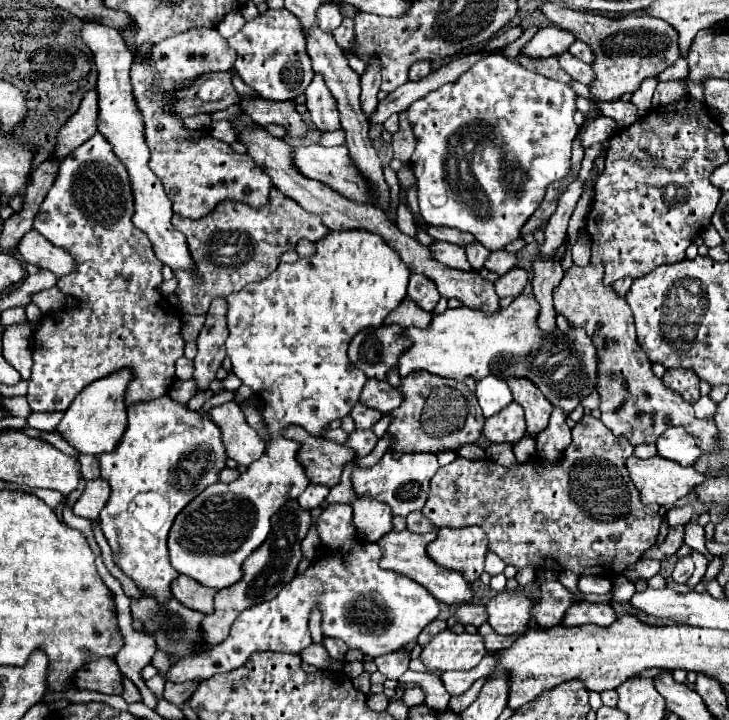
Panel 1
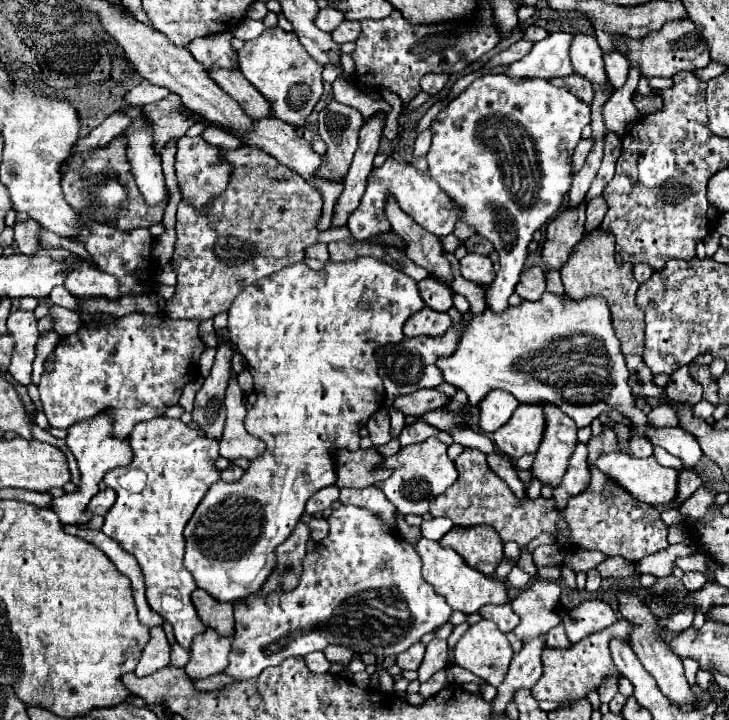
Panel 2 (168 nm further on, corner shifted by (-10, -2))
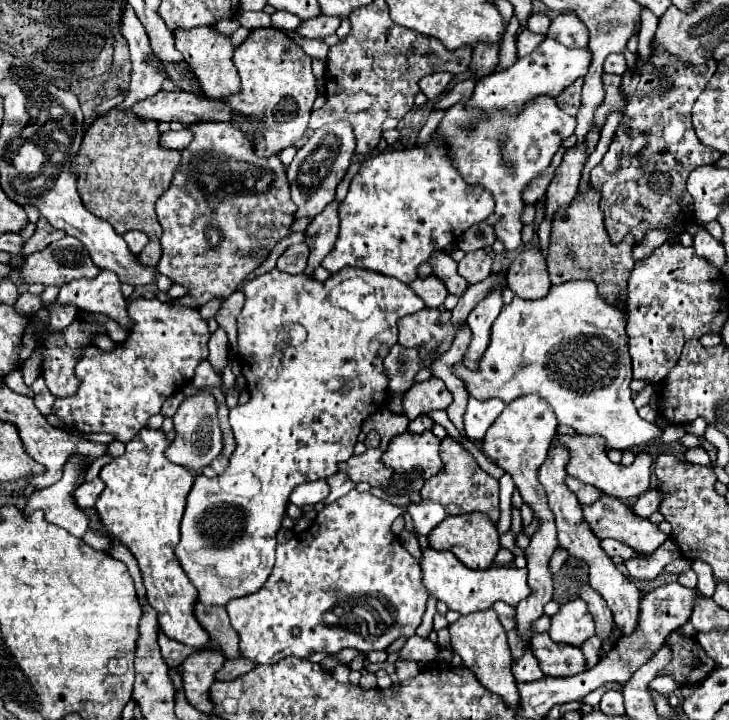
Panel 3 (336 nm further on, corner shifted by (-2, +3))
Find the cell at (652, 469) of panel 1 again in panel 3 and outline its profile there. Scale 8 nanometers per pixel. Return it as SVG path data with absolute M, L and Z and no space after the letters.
M558 436L558 442L568 446L570 450L570 462L566 466L566 472L586 484L596 486L600 492L626 500L626 498L638 498L640 494L650 490L650 476L652 476L652 456L650 452L640 452L636 454L636 460L630 466L624 464L614 464L606 456L606 442L600 436Z

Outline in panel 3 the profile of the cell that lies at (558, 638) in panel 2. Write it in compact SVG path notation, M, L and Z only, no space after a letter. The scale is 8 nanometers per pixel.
M548 632L534 634L532 652L540 662L540 670L548 676L572 676L584 672L586 660L580 648L552 642Z

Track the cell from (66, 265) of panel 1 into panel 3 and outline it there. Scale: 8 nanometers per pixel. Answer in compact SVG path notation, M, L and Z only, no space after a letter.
M100 270L100 274L92 280L68 282L60 288L56 302L62 306L72 304L86 312L106 314L124 328L132 326L126 314L126 298L120 292L120 280L112 270Z

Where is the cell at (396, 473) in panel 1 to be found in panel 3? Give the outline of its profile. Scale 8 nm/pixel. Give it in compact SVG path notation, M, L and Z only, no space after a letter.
M404 432L400 436L394 436L382 454L382 462L394 470L392 482L386 488L388 496L408 496L410 492L420 492L422 486L442 470L442 462L438 456L438 446L440 440L432 432L422 432L422 434L412 434Z

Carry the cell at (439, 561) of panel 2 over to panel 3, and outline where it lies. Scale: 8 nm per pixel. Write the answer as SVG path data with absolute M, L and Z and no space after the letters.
M434 548L422 550L420 566L422 566L422 584L426 586L428 594L432 594L436 600L444 602L450 610L456 610L460 614L488 610L496 600L516 606L520 600L524 600L530 594L530 588L526 584L526 576L528 576L526 568L520 570L510 566L490 566L486 570L472 570L464 566L452 552L434 550Z

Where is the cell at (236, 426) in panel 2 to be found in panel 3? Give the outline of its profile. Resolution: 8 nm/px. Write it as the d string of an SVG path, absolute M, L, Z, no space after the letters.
M222 328L216 330L216 334L212 334L210 342L208 342L208 362L212 364L212 368L220 374L224 372L224 368L228 366L228 338L226 332Z

